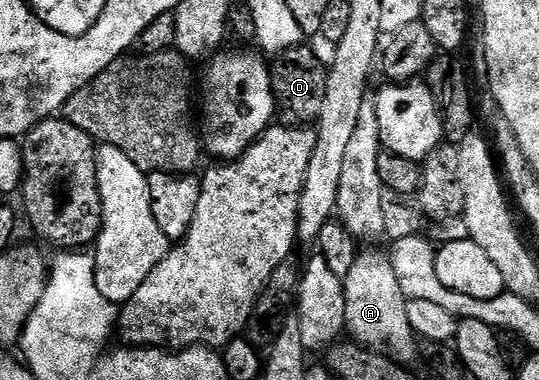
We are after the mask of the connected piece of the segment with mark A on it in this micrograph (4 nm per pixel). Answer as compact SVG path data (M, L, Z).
M358 253L355 264L344 271L343 281L346 296L346 320L344 333L356 345L380 352L401 364L418 361L419 339L407 320L407 299L399 280L395 280L395 268L388 257Z

